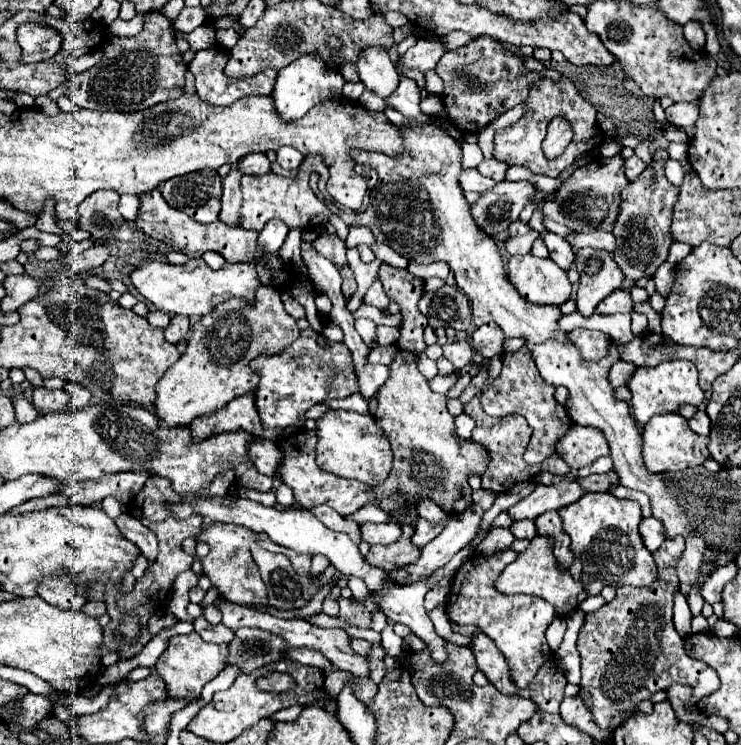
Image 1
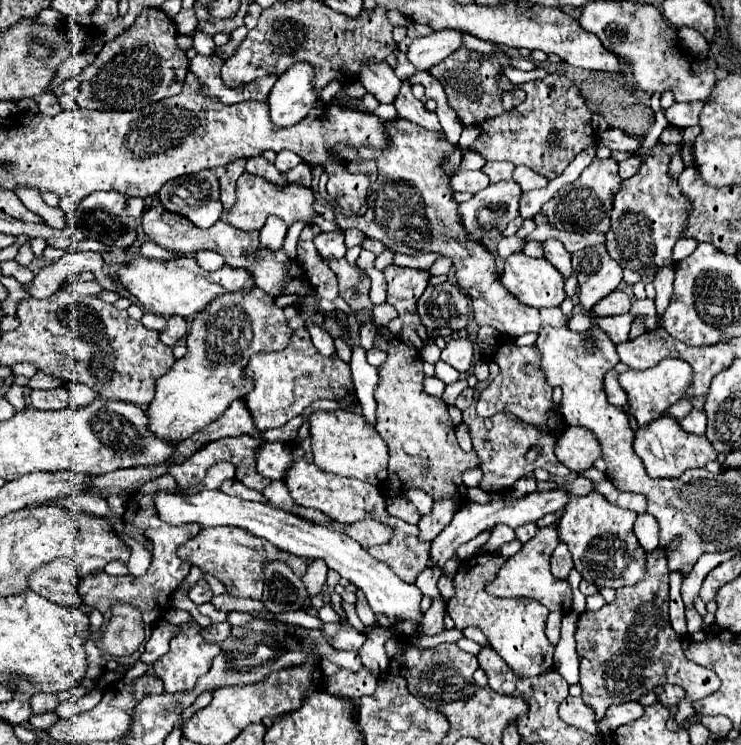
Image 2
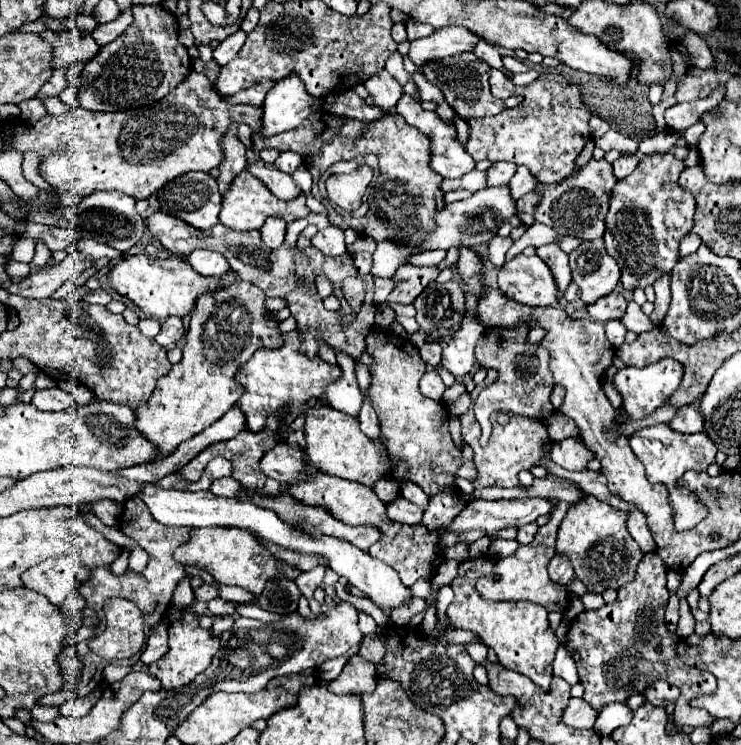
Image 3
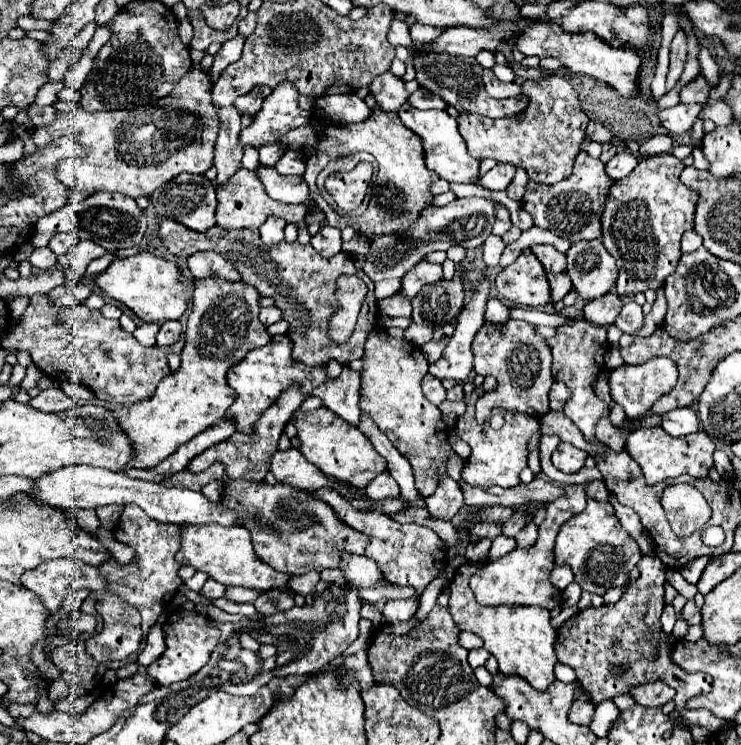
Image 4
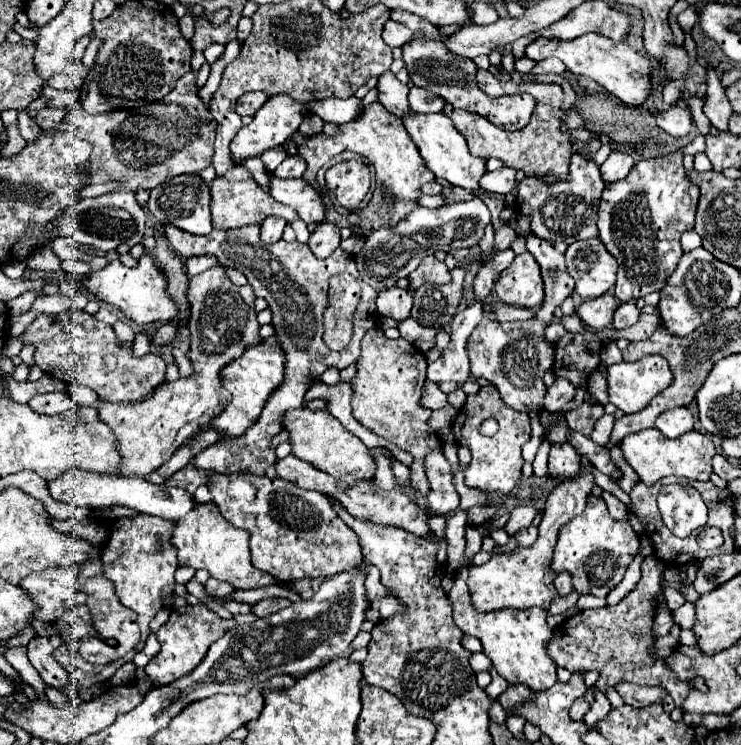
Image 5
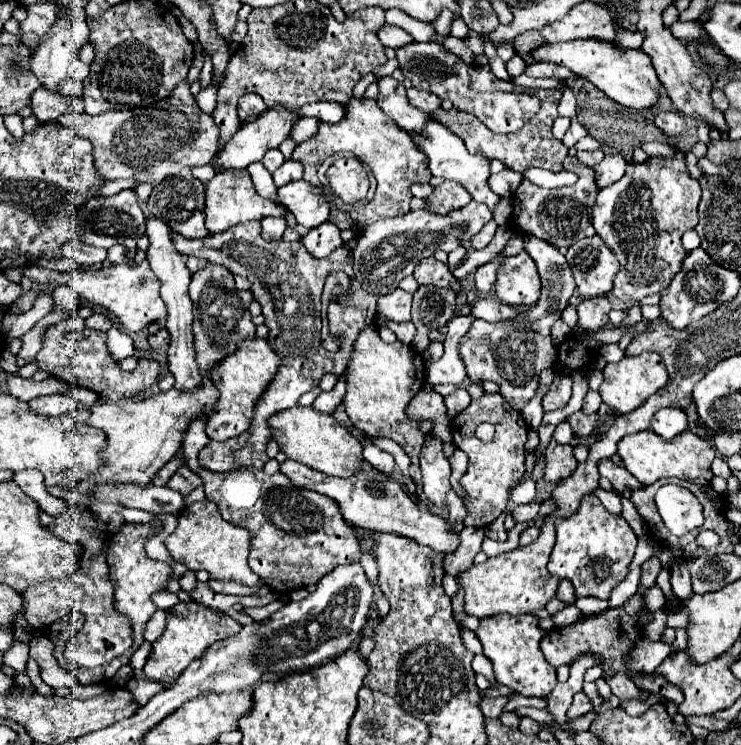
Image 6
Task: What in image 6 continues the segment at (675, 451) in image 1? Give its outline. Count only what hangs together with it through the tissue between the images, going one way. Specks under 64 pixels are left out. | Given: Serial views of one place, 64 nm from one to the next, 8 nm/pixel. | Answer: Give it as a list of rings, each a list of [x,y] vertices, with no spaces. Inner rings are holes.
[[[644,430],[640,434],[624,436],[618,444],[618,454],[624,460],[628,472],[632,472],[642,486],[650,486],[660,478],[682,478],[698,484],[708,484],[712,480],[710,464],[716,456],[712,444],[706,438],[700,438],[694,432],[682,432],[672,440],[664,440],[652,430]]]

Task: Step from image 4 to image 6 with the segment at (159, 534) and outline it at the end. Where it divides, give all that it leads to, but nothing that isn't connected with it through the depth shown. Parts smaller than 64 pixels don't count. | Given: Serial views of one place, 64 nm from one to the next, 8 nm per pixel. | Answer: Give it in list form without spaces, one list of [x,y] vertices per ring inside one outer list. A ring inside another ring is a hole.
[[[154,518],[152,522],[148,524],[130,524],[130,522],[124,522],[122,528],[112,534],[110,538],[110,546],[108,546],[108,566],[110,566],[110,582],[114,584],[116,592],[114,592],[114,598],[116,598],[116,610],[120,610],[122,614],[130,616],[132,620],[132,628],[136,632],[134,636],[134,646],[128,654],[116,658],[110,662],[110,666],[114,666],[110,678],[116,674],[116,666],[114,662],[122,662],[122,664],[128,664],[130,660],[130,654],[144,642],[144,630],[146,630],[146,622],[152,618],[152,614],[156,612],[156,604],[152,602],[152,594],[160,592],[160,590],[168,590],[168,582],[172,578],[172,566],[166,564],[166,562],[160,562],[160,560],[152,560],[148,558],[146,554],[146,548],[144,544],[148,542],[148,536],[150,534],[160,534],[162,532],[162,520],[160,518]]]

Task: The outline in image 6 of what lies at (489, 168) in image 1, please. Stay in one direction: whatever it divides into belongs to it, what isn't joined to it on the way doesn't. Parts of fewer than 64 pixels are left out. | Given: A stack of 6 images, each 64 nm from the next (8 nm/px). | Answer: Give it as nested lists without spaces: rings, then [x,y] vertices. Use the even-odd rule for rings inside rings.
[[[504,168],[502,172],[492,174],[488,178],[488,186],[498,196],[512,196],[516,192],[520,180],[522,180],[522,174],[520,172],[512,172],[510,168]]]

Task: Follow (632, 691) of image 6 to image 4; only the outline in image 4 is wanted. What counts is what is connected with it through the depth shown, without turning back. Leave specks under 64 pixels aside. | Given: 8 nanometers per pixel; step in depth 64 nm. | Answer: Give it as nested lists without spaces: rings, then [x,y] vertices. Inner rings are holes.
[[[656,680],[652,684],[644,684],[644,688],[636,688],[636,692],[630,692],[630,694],[642,706],[660,708],[660,706],[664,706],[668,700],[672,700],[676,696],[676,690],[670,688],[668,684]]]

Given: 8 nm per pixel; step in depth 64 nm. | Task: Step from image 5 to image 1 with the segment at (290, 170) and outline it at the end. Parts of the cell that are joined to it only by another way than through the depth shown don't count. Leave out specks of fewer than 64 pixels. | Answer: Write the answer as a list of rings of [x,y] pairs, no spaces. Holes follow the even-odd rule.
[[[284,146],[284,148],[280,148],[278,152],[278,164],[284,168],[284,170],[294,170],[294,168],[298,168],[300,166],[300,162],[302,162],[302,152],[300,150],[296,150],[296,148],[292,148],[292,146]]]

